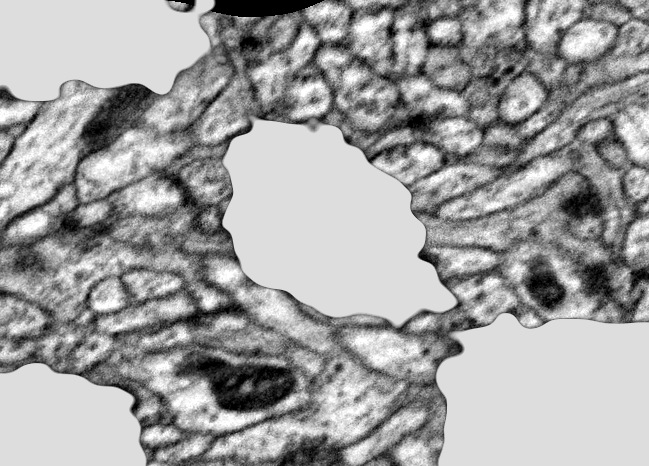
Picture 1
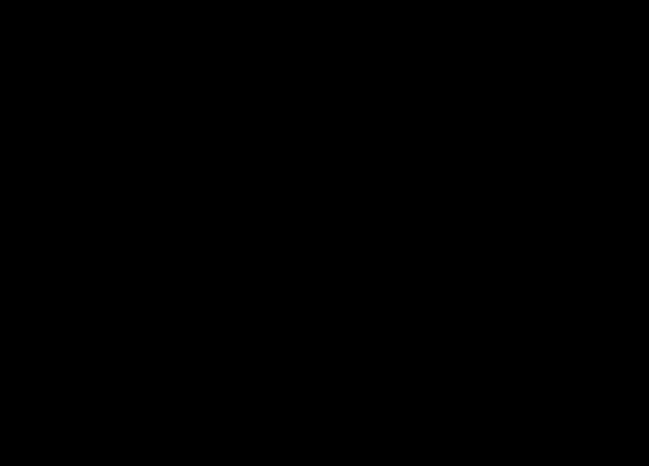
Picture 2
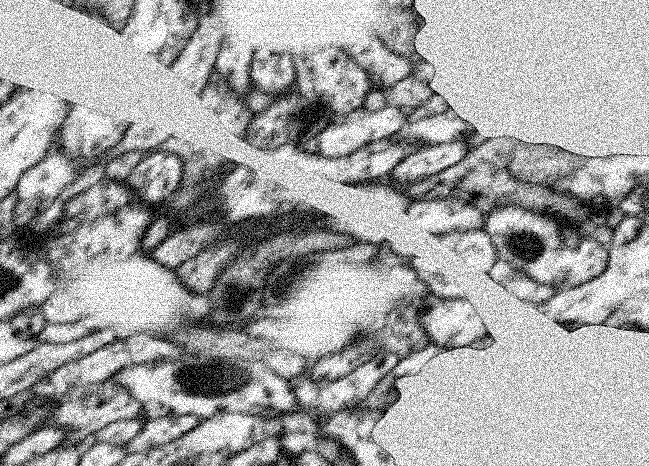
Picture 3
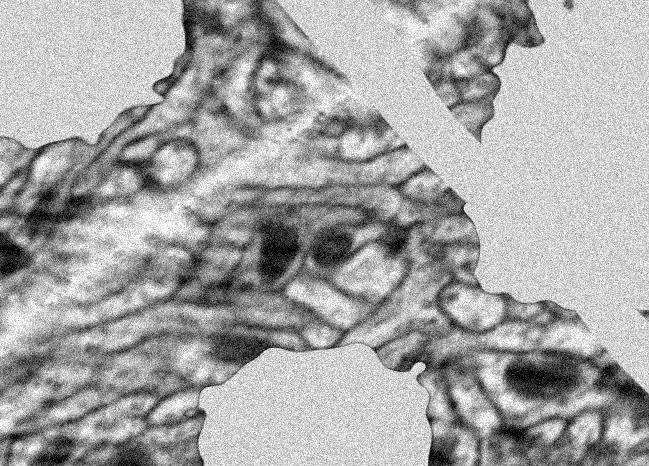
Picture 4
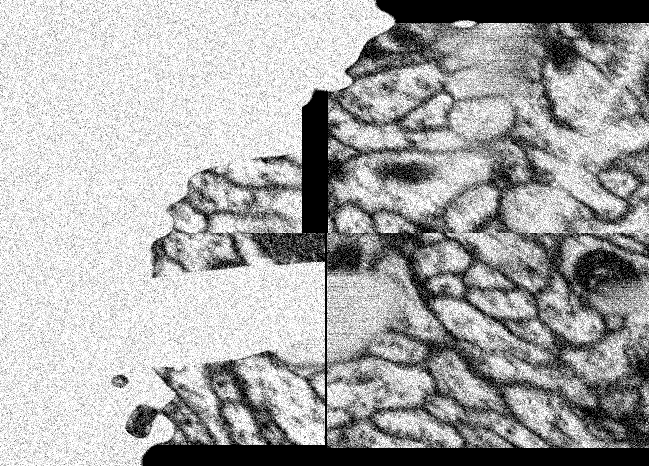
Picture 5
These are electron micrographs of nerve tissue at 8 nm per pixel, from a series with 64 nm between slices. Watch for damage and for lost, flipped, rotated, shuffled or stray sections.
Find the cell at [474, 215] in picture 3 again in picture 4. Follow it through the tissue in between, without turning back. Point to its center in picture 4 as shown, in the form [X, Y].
[458, 229]

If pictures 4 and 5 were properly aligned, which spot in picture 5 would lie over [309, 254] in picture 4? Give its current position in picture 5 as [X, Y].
[630, 92]

